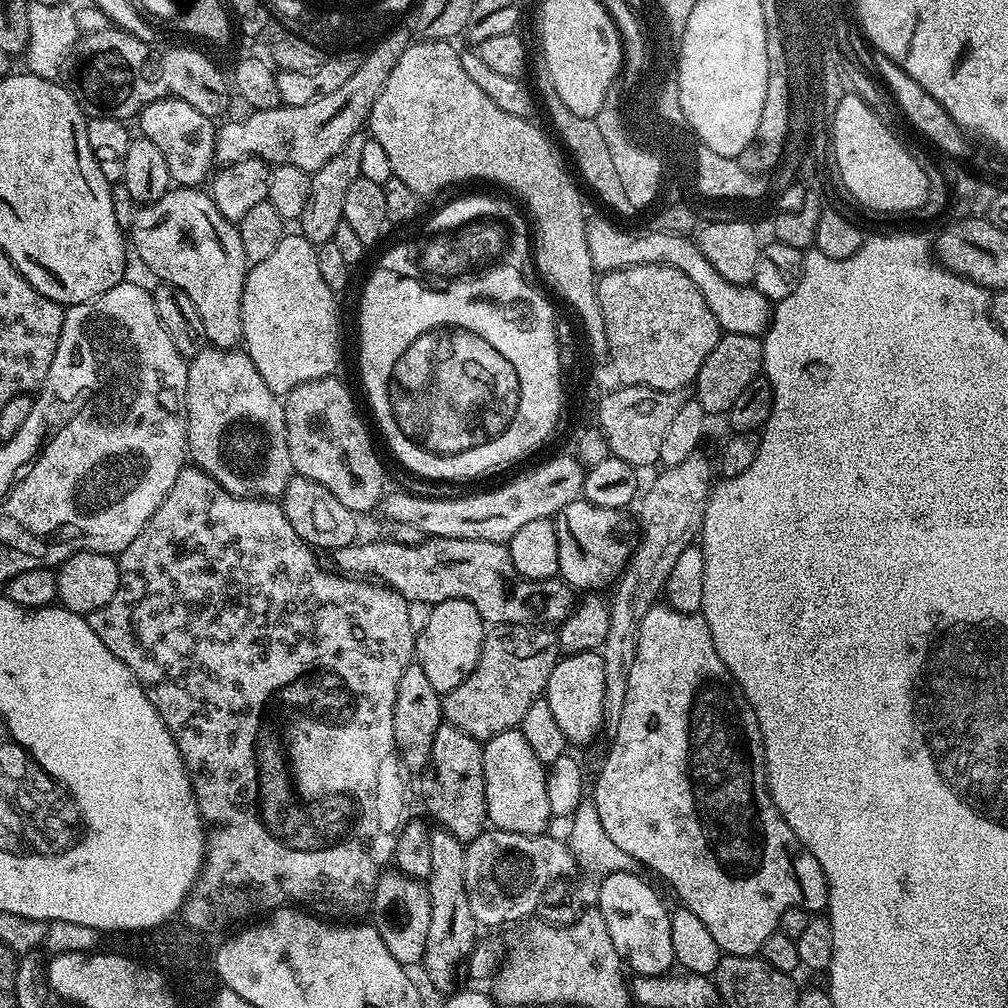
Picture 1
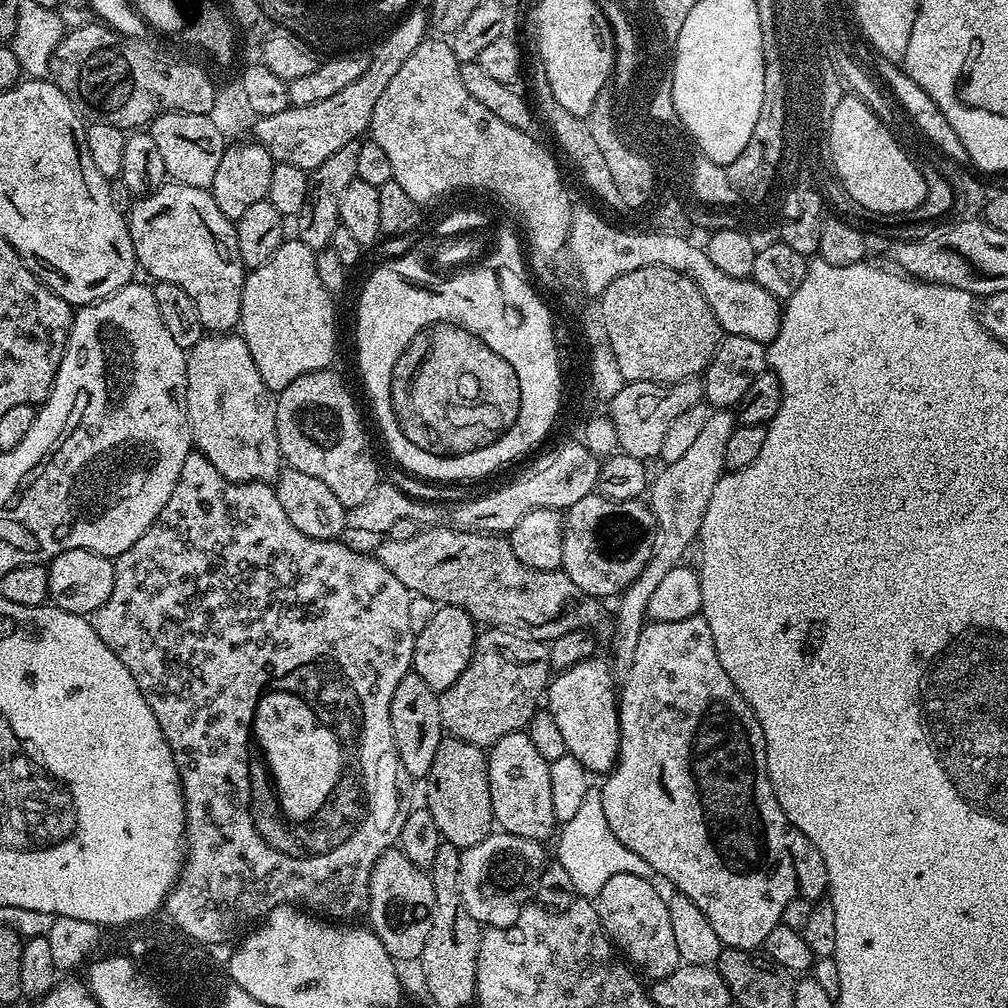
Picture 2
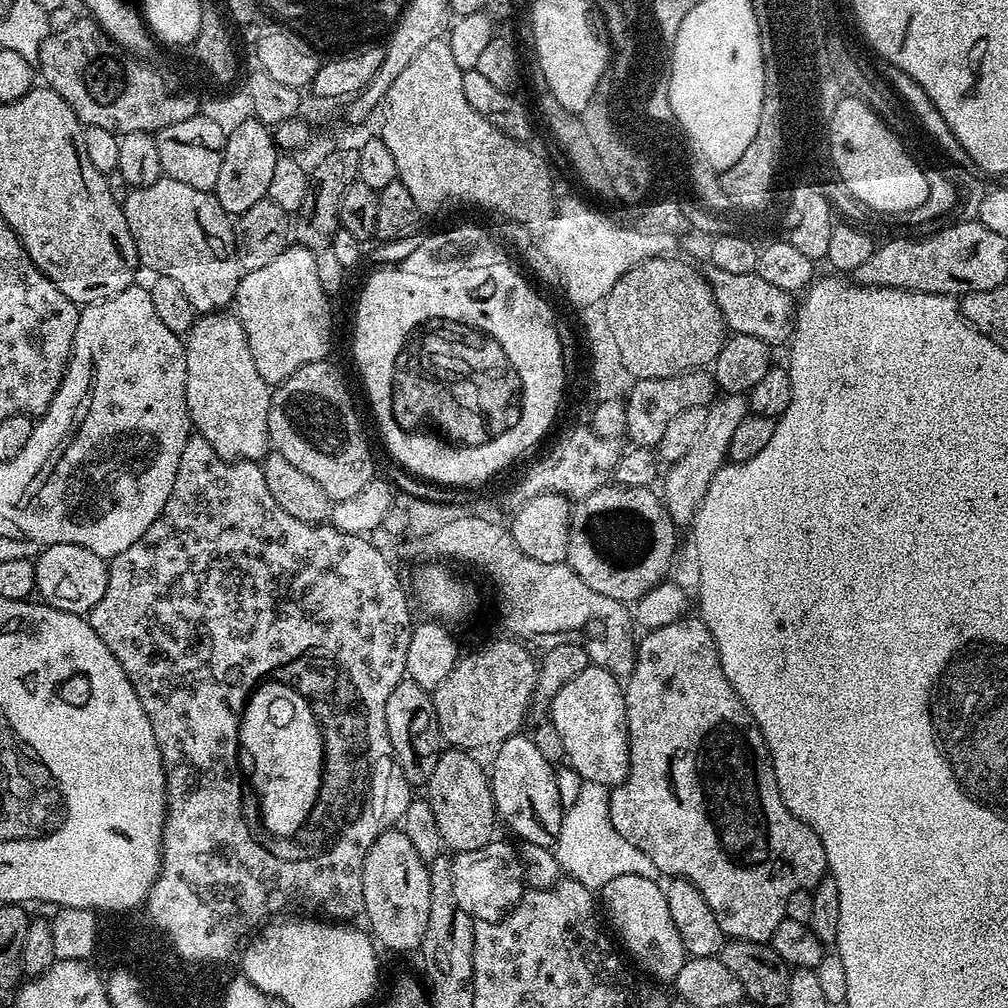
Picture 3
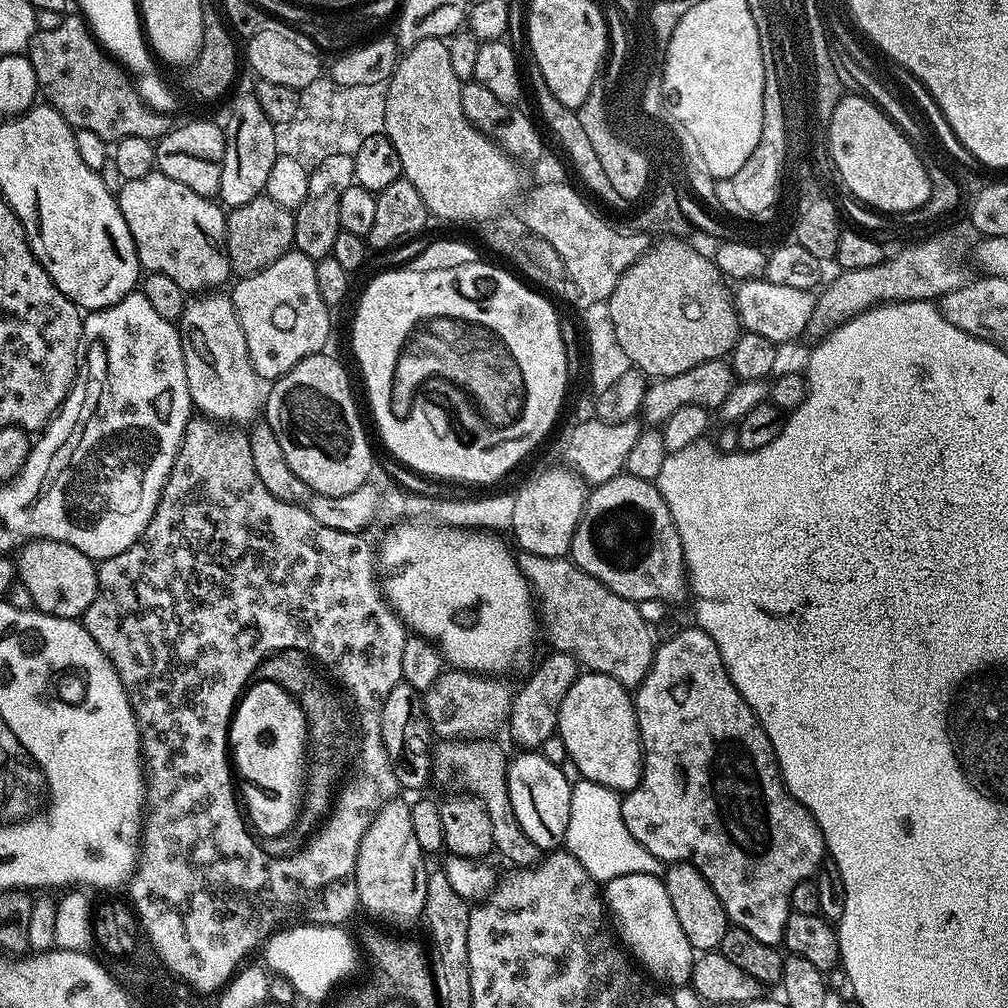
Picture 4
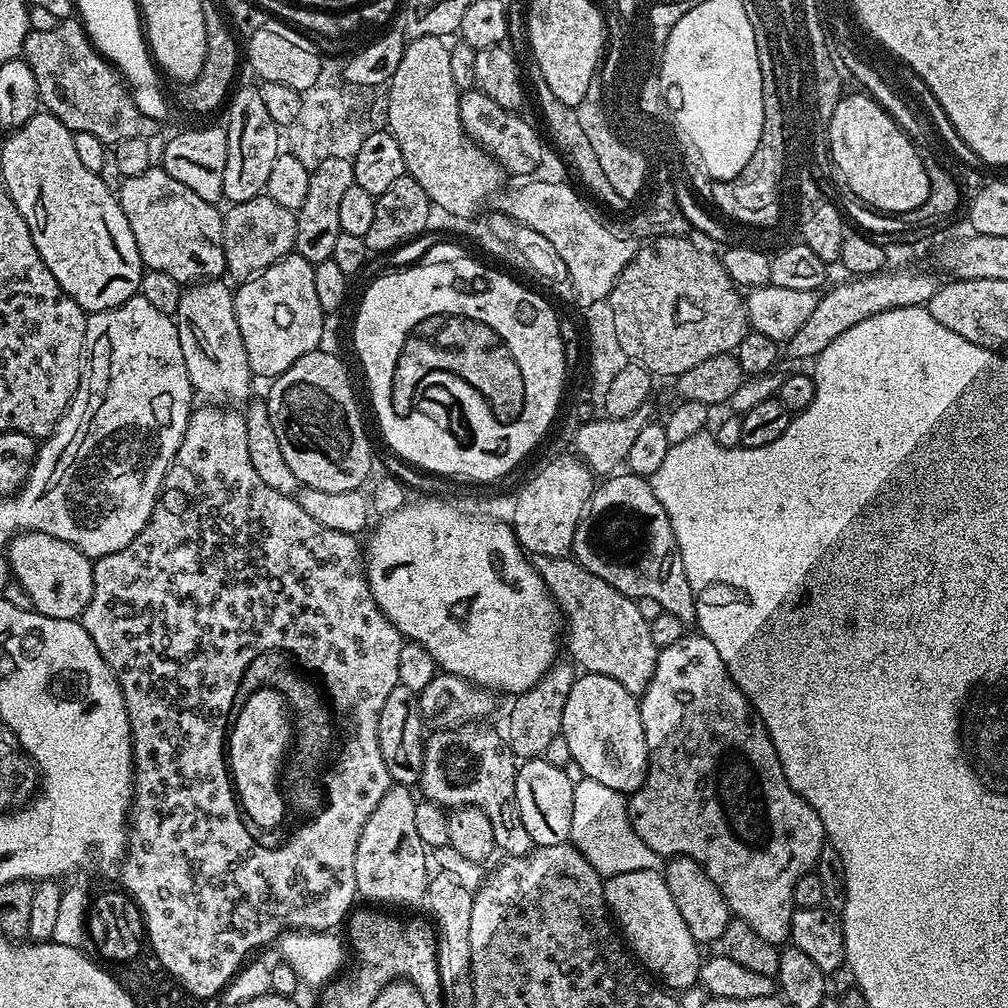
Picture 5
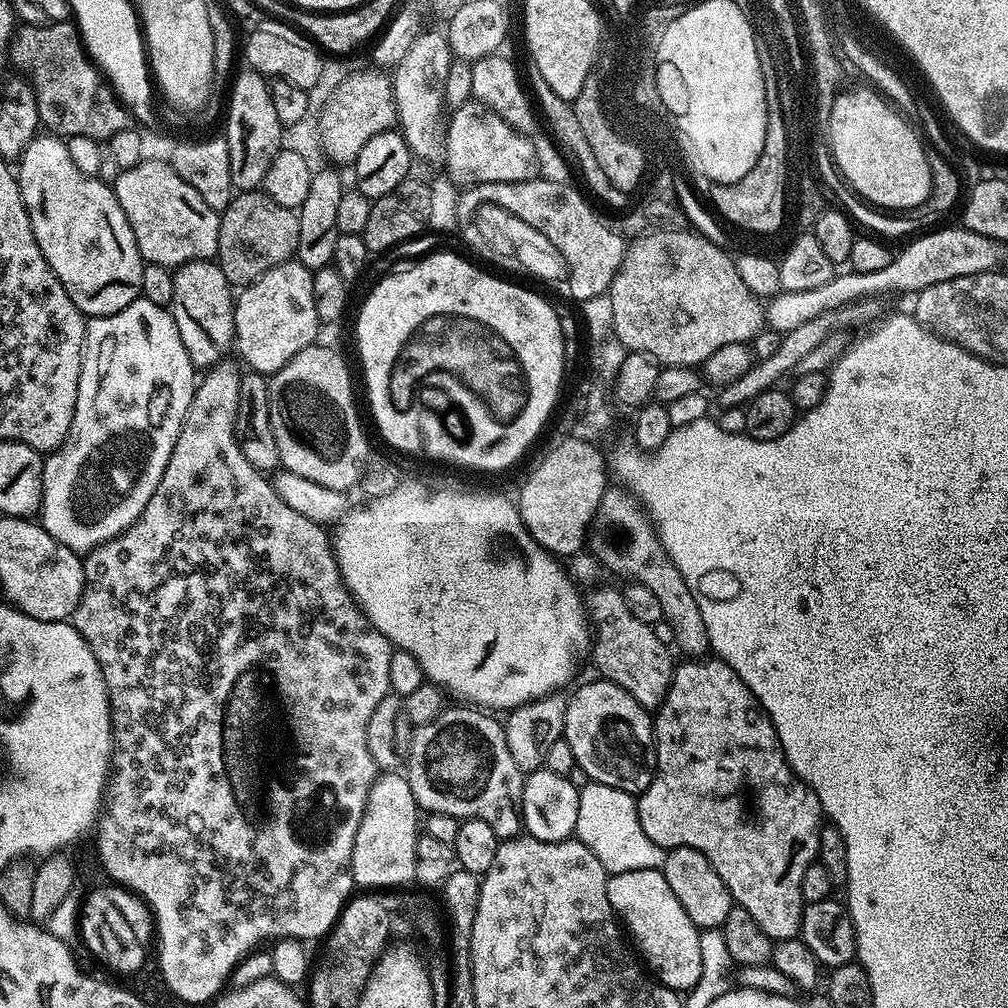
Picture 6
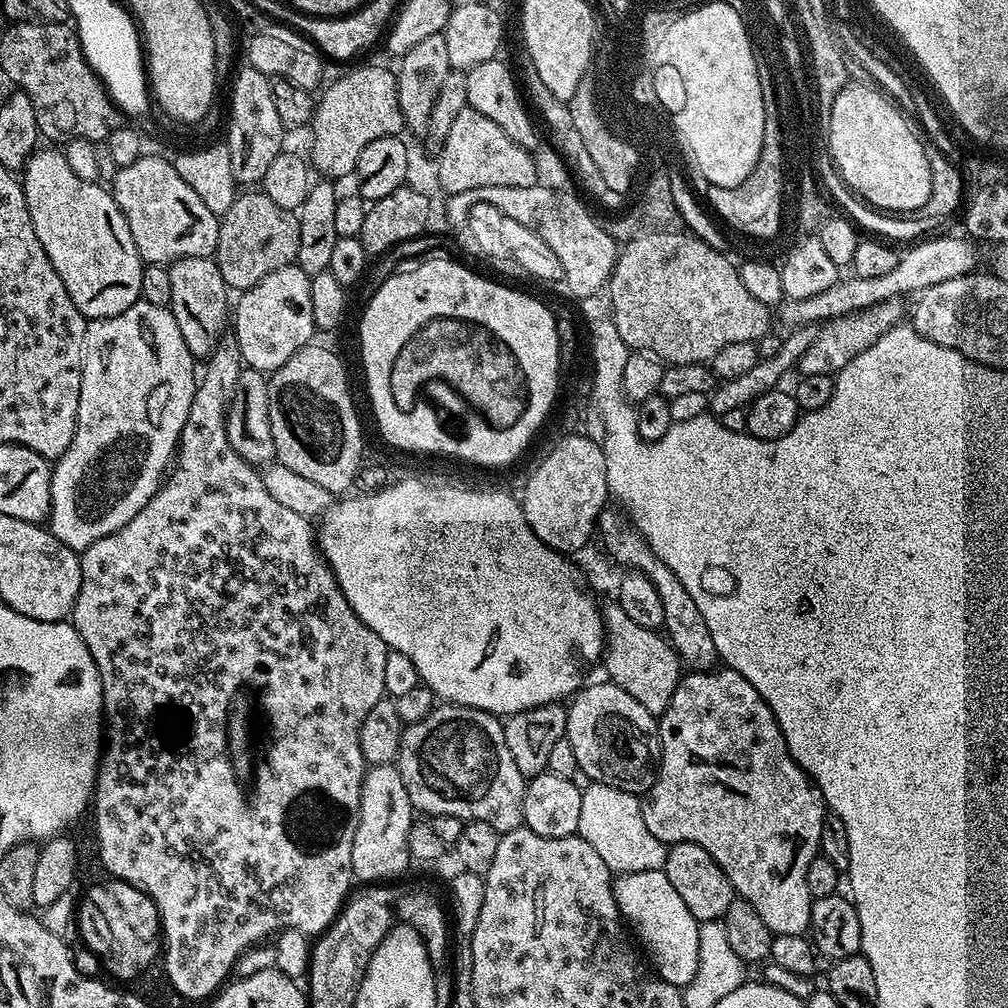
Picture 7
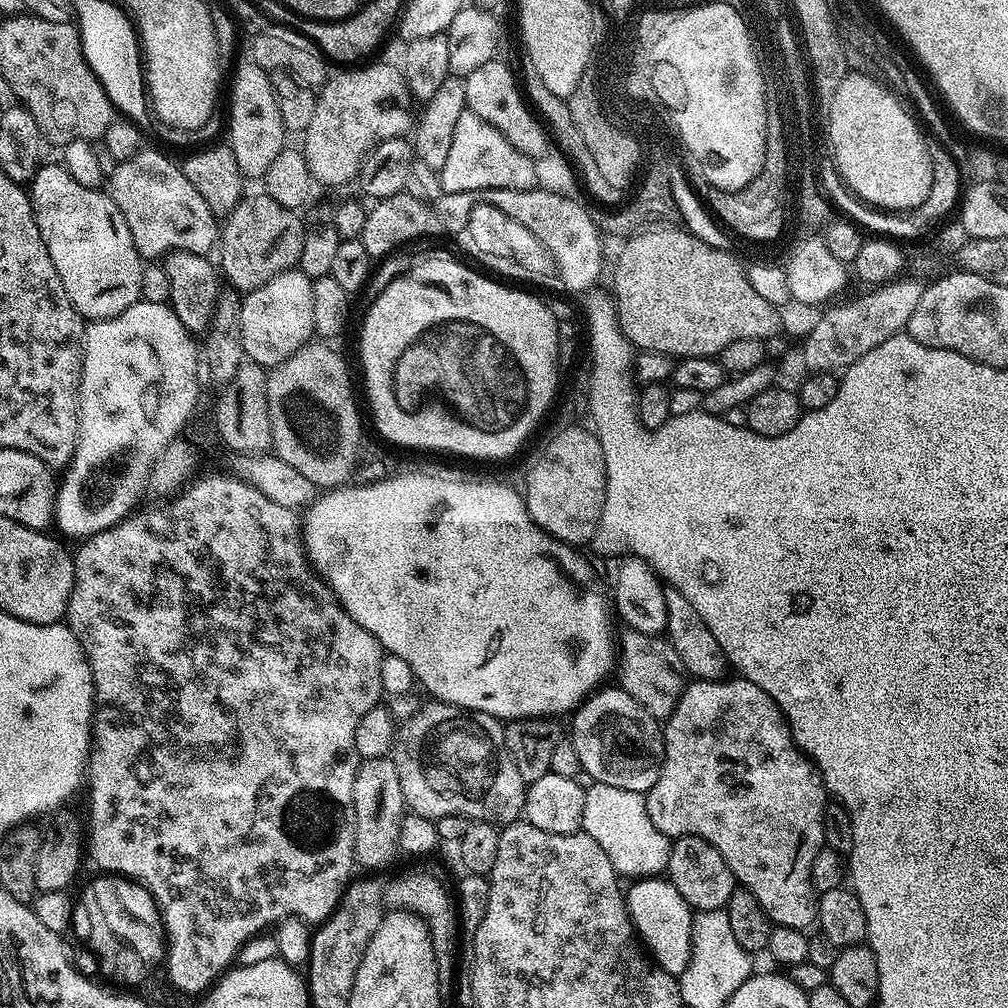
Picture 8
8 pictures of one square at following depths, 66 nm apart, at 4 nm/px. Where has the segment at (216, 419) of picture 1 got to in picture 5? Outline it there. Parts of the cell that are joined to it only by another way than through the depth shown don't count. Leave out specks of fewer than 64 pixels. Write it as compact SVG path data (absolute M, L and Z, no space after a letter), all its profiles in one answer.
M209 278L187 285L178 298L174 319L193 393L212 406L240 406L253 395L254 377L246 358L246 346L242 346L238 318L234 314L234 292L224 282L220 278Z

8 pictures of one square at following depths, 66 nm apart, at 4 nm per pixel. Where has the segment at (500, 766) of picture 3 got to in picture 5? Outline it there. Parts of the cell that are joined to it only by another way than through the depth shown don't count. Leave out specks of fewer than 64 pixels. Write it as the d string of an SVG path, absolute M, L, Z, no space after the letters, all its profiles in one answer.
M542 758L523 761L516 769L516 805L522 826L530 834L533 845L545 848L569 843L574 818L574 780L558 766L550 766Z

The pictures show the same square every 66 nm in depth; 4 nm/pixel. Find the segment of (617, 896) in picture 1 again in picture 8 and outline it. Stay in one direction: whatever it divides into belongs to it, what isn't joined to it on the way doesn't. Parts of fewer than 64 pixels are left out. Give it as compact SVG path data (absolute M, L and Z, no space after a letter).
M640 878L629 884L632 885L626 888L628 913L641 945L666 974L679 978L691 958L693 909L666 878Z

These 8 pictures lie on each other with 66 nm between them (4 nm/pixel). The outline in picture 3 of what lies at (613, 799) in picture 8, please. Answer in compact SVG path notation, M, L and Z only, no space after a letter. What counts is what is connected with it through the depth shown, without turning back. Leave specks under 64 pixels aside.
M589 780L579 785L581 788L576 792L576 800L580 804L592 804L592 809L584 808L577 818L572 810L565 811L564 821L560 837L556 839L554 851L561 869L568 872L577 880L580 888L603 890L606 882L613 878L622 878L622 874L638 874L642 878L650 878L654 881L661 879L662 873L638 846L630 846L622 834L612 829L612 823L608 821L608 797L609 789L603 784L595 784Z

